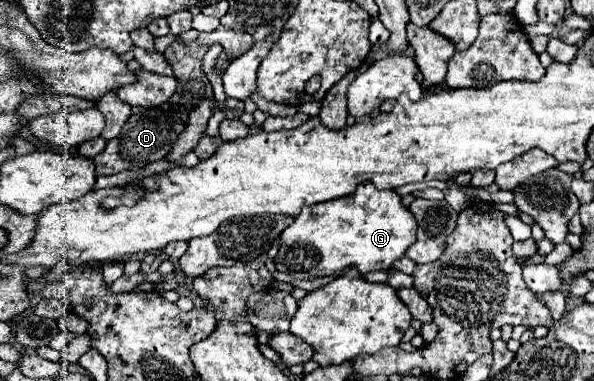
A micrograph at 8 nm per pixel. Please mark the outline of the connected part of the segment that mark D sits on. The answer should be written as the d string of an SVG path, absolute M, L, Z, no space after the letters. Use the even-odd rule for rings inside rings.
M220 27L220 29L210 31L210 33L200 33L200 37L190 41L190 43L174 41L164 51L164 57L170 63L170 67L172 67L172 71L174 71L174 75L178 79L178 91L174 93L174 97L168 103L164 103L160 107L144 109L142 113L134 113L124 123L124 129L122 129L120 137L114 137L112 141L108 141L106 149L100 155L94 157L96 175L116 175L116 173L126 171L126 169L140 169L142 165L164 159L170 153L174 141L186 129L186 119L188 119L190 111L200 101L206 99L206 91L210 93L210 81L202 71L202 57L214 43L220 43L224 47L224 53L230 59L236 59L236 57L240 57L242 53L246 53L252 47L254 39L252 39L252 35L248 35L244 31L232 31L232 29Z

